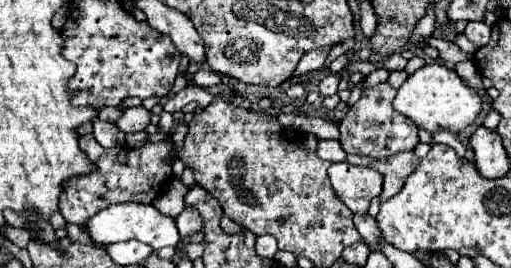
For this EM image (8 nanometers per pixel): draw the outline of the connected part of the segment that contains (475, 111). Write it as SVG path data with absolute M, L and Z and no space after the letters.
M430 63L408 77L408 81L398 89L398 95L392 105L418 129L426 129L428 133L436 133L442 129L458 133L476 121L482 111L482 103L482 95L476 89L468 87L452 67L444 63Z

